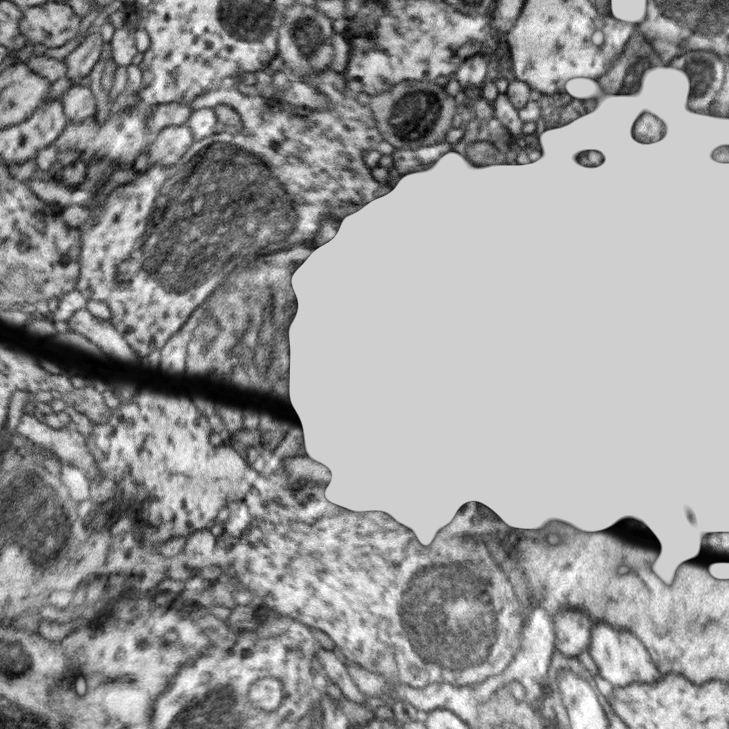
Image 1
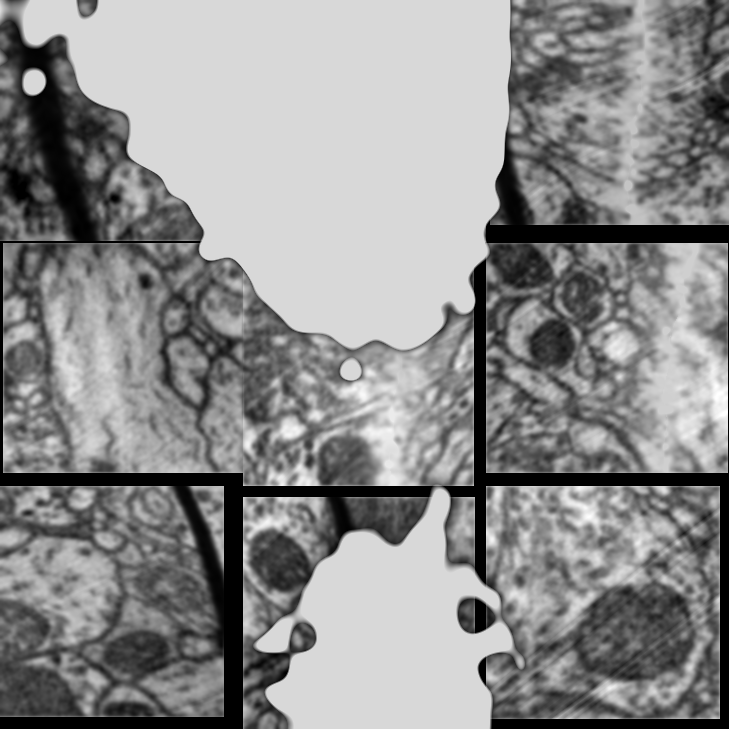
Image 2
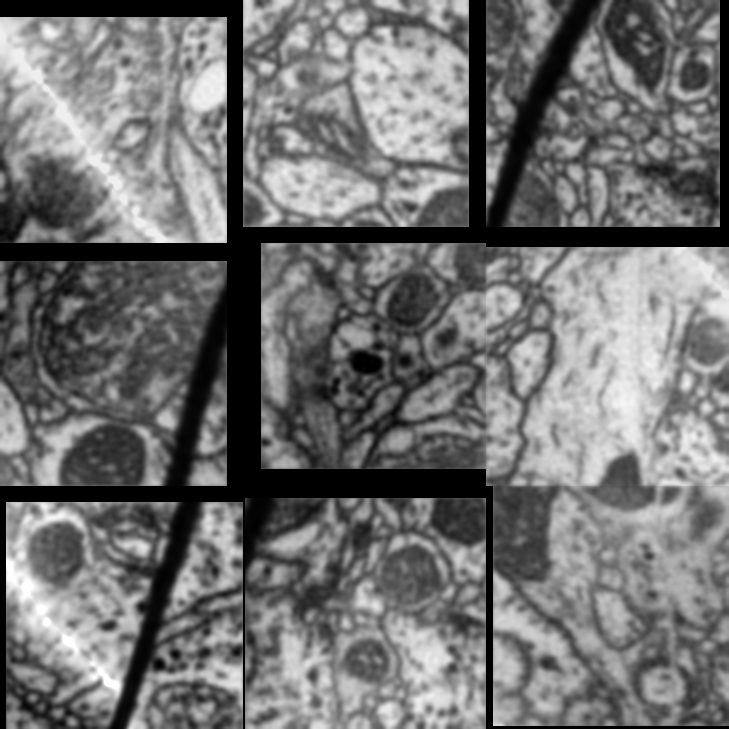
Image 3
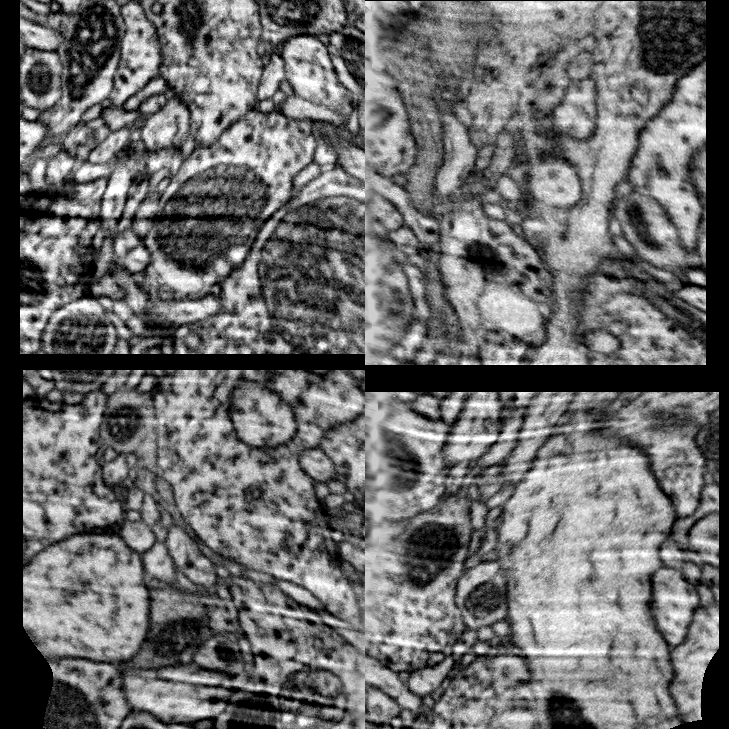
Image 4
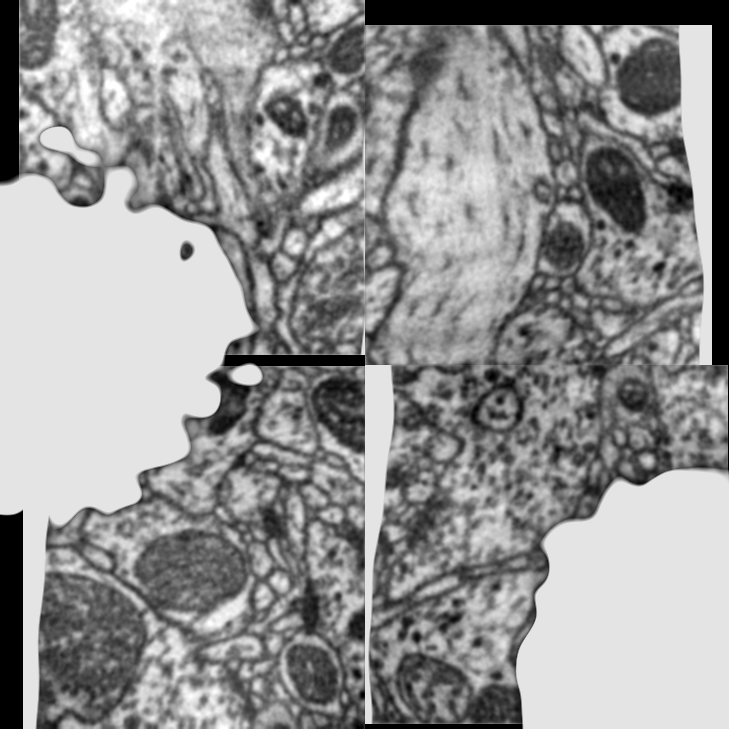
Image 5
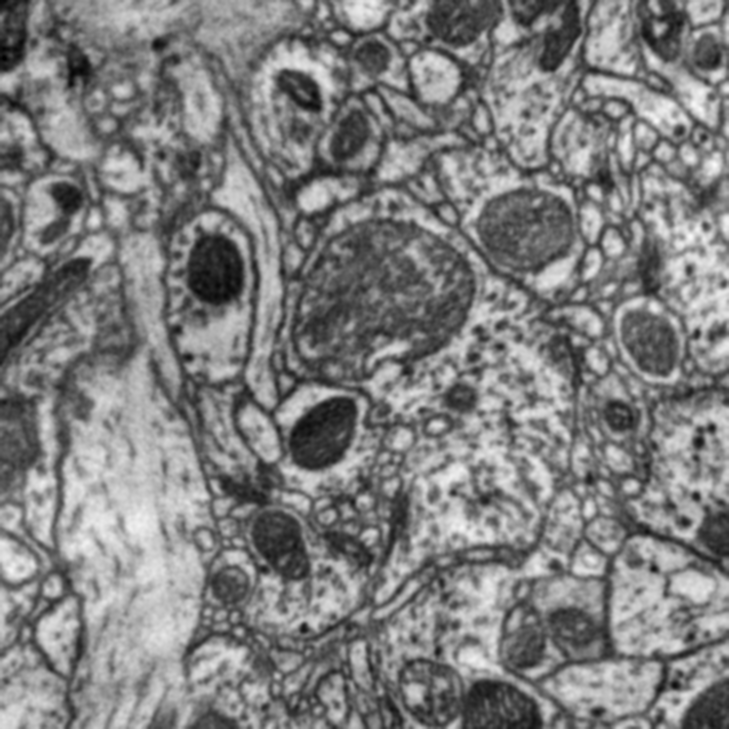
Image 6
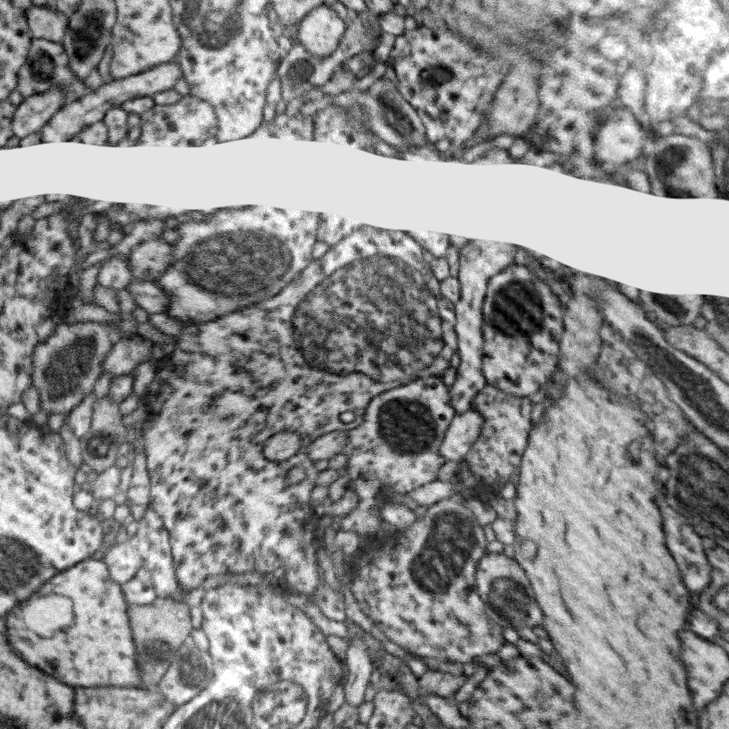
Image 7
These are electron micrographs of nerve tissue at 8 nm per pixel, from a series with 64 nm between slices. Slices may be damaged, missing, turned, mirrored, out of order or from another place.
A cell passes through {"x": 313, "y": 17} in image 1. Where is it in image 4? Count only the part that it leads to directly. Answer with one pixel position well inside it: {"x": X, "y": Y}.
{"x": 79, "y": 338}

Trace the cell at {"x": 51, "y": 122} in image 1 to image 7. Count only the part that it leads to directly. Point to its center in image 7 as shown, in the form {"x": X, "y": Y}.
{"x": 142, "y": 37}

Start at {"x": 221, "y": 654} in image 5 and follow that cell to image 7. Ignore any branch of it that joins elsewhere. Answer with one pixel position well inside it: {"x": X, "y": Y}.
{"x": 128, "y": 352}

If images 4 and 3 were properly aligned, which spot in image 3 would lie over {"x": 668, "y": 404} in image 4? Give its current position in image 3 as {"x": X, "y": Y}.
{"x": 67, "y": 174}

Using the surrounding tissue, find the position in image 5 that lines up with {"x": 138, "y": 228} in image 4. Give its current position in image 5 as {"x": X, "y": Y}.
{"x": 269, "y": 567}

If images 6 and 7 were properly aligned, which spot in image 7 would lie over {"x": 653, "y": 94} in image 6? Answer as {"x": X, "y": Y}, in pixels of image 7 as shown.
{"x": 90, "y": 98}

